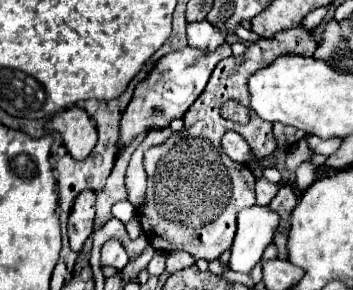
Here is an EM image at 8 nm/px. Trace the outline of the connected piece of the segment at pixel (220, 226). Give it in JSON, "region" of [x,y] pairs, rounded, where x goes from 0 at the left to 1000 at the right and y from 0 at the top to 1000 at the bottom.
{"region":[[[827,97],[822,110],[793,110],[782,131],[737,131],[731,145],[708,152],[703,172],[686,193],[652,193],[623,207],[623,221],[612,221],[578,317],[561,331],[561,345],[544,359],[544,372],[521,393],[521,441],[510,455],[493,455],[465,497],[453,503],[431,503],[408,524],[408,586],[419,600],[419,662],[414,662],[414,703],[391,724],[397,731],[397,766],[408,786],[408,807],[419,821],[419,834],[453,862],[453,869],[487,869],[487,862],[527,862],[538,869],[555,897],[578,890],[578,897],[612,897],[623,890],[623,876],[635,862],[646,862],[657,848],[663,807],[669,807],[669,745],[686,717],[697,710],[720,710],[725,703],[725,669],[720,669],[720,600],[708,600],[708,579],[691,579],[674,559],[657,559],[629,503],[623,483],[646,448],[669,448],[680,455],[697,490],[708,497],[714,524],[725,524],[725,538],[742,552],[754,538],[765,538],[788,490],[771,462],[771,428],[737,414],[737,400],[725,400],[720,386],[708,386],[708,421],[703,428],[669,428],[669,421],[646,421],[635,407],[623,407],[623,366],[640,345],[674,345],[691,366],[708,366],[708,317],[703,317],[703,269],[714,255],[725,255],[731,241],[765,228],[782,200],[805,193],[805,186],[844,186],[844,193],[884,193],[895,172],[895,131],[890,117],[861,97]]]}

